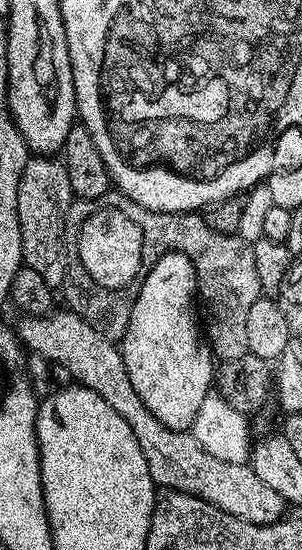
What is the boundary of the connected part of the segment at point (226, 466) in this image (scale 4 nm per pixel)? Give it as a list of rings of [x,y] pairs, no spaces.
[[[53,311],[44,317],[21,316],[18,324],[18,336],[21,345],[29,354],[44,358],[53,366],[61,365],[69,373],[73,382],[98,391],[126,423],[130,423],[130,431],[134,431],[134,439],[138,439],[138,447],[142,447],[142,456],[146,458],[146,467],[150,467],[152,482],[161,490],[174,489],[186,495],[194,495],[206,503],[214,503],[226,515],[234,515],[238,519],[246,519],[246,523],[269,525],[279,521],[286,512],[286,502],[278,491],[273,491],[258,475],[254,475],[251,464],[234,463],[226,459],[217,459],[210,455],[198,439],[190,431],[171,429],[162,423],[138,399],[138,391],[134,391],[134,383],[130,383],[130,375],[126,375],[126,363],[119,348],[108,341],[90,323],[71,311]]]

